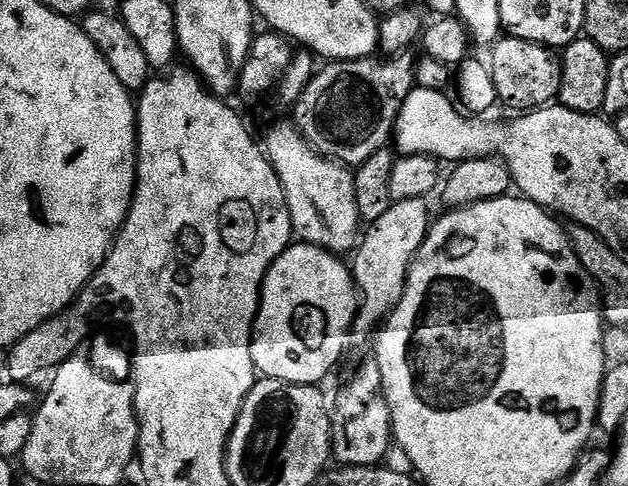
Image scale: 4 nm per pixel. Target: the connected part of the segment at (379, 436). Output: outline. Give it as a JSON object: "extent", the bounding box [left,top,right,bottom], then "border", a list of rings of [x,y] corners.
{"extent":[330,359,393,466],"border":[[[375,359],[368,361],[349,378],[344,389],[330,404],[332,418],[332,456],[340,466],[376,466],[388,452],[388,443],[393,443],[392,415],[384,397],[382,374]]]}

